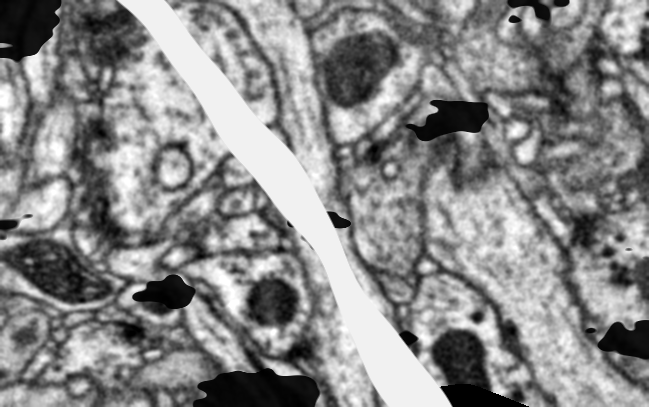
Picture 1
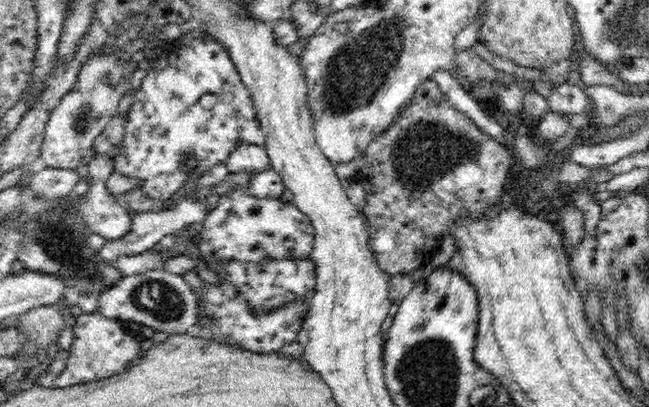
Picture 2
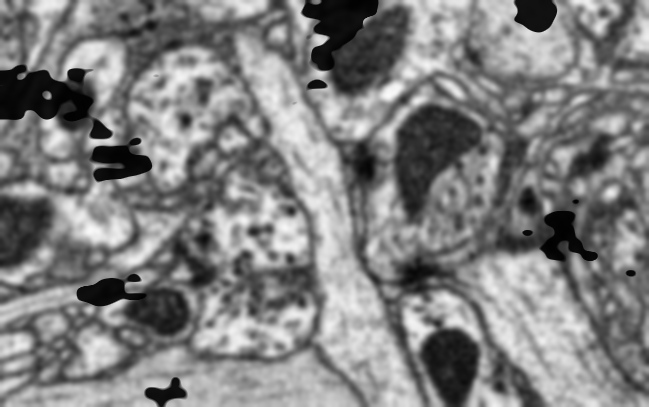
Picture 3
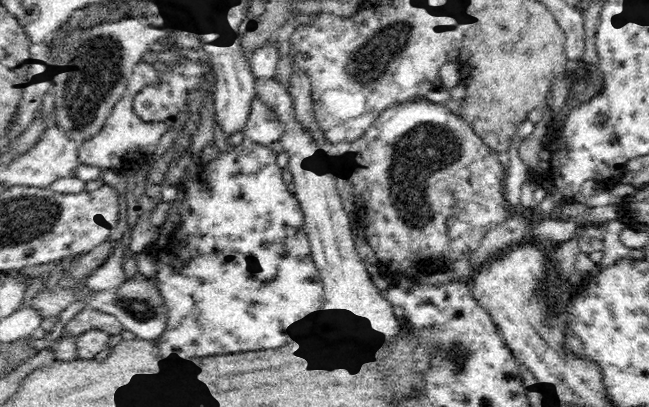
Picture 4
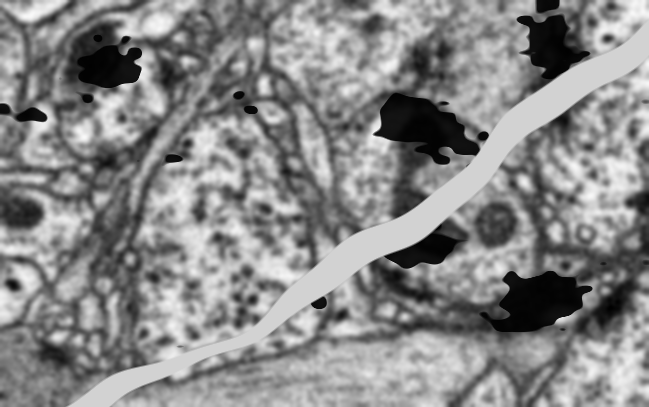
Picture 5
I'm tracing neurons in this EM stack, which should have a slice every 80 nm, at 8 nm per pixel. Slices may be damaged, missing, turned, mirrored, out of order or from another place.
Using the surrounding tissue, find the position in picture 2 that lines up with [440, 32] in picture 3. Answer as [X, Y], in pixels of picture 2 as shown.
[445, 24]

